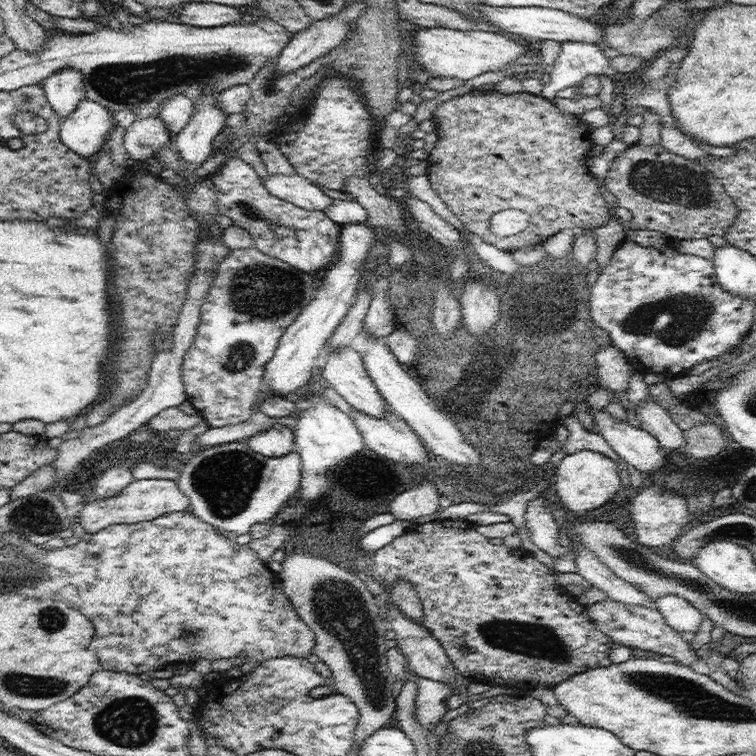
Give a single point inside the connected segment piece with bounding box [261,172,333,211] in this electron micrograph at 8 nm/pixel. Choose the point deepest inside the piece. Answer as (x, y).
(296, 189)

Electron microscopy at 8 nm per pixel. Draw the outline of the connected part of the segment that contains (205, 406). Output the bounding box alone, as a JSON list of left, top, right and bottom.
[181,246,316,427]

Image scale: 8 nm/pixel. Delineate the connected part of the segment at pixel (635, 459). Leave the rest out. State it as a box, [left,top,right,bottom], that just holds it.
[586,401,669,475]

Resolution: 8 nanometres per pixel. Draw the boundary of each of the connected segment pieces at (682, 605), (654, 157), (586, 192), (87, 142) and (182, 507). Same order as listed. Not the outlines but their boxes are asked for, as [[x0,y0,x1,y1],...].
[[655,594,704,633],[605,142,738,240],[427,91,611,252],[59,99,115,158],[78,478,190,534]]

